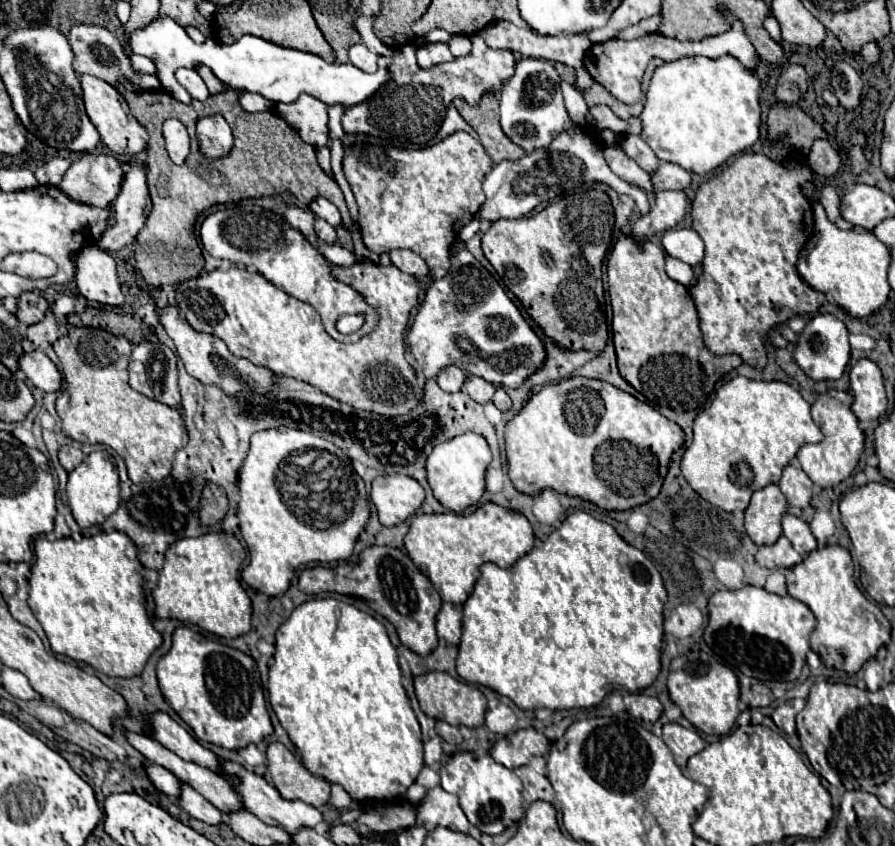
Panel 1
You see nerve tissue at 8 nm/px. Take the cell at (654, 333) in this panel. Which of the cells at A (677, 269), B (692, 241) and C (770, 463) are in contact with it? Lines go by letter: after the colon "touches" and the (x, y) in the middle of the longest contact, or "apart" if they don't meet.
A: touches (671, 277)
B: touches (662, 248)
C: touches (713, 393)

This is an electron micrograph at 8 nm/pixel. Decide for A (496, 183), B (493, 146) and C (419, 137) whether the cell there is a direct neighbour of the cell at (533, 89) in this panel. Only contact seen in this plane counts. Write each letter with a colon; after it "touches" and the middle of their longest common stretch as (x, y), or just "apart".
A: touches (552, 140)
B: touches (503, 130)
C: touches (509, 78)

